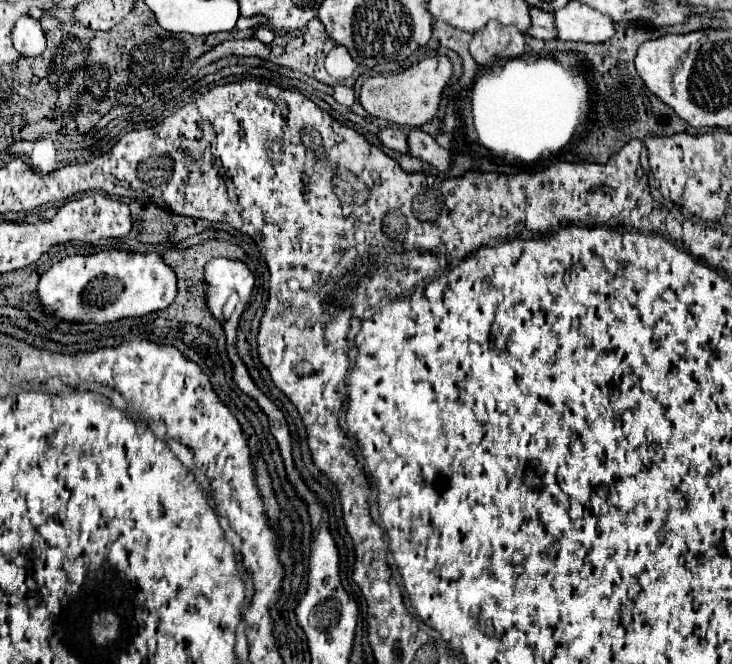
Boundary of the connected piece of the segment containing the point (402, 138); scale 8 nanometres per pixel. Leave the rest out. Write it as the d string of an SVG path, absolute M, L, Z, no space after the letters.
M384 128L384 130L380 130L378 138L386 148L408 154L408 134L404 130L400 130L400 128Z

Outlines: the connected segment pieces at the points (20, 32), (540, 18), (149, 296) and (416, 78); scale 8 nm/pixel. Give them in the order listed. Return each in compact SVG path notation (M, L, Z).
M22 16L20 20L16 20L12 28L12 42L22 56L38 56L46 48L44 30L40 22L30 16Z
M532 8L532 32L530 36L540 40L552 40L556 38L556 18L552 12L546 12L542 8Z
M104 250L90 256L66 256L50 266L40 276L36 296L44 314L54 314L64 322L108 324L170 306L176 298L176 274L158 254Z
M432 56L426 58L406 72L394 74L394 76L370 76L362 82L358 102L366 108L372 116L382 116L396 124L426 124L436 116L442 90L446 88L448 80L452 76L452 64L446 56Z

